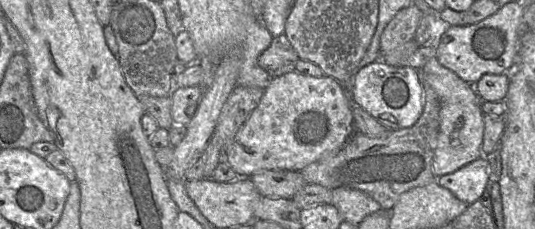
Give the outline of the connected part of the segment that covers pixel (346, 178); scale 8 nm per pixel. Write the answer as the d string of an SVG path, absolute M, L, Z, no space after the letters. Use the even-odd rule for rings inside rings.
M425 85L423 105L422 115L409 128L387 129L379 137L354 130L339 149L300 171L306 184L321 185L331 191L340 187L360 190L377 201L383 210L391 211L403 193L436 181L432 160L439 132L439 100Z

